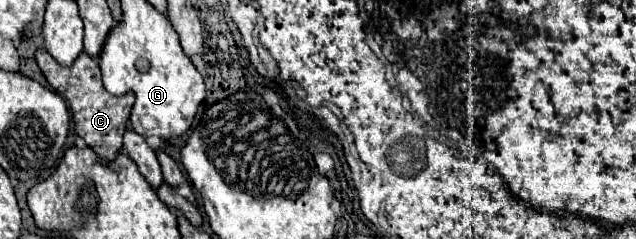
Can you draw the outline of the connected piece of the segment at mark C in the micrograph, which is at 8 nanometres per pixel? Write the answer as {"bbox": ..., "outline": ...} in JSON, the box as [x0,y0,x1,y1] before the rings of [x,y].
{"bbox":[37,49,135,161],"outline":[[[39,49],[37,63],[39,63],[45,79],[53,87],[53,91],[59,93],[67,101],[67,105],[73,113],[77,135],[87,143],[87,147],[91,147],[95,153],[101,153],[101,157],[105,157],[105,161],[113,161],[117,157],[117,153],[121,153],[123,133],[129,125],[129,113],[131,113],[135,97],[131,93],[127,93],[125,97],[115,97],[115,95],[107,93],[101,83],[101,69],[99,69],[97,61],[85,53],[81,53],[81,57],[75,61],[75,65],[61,67],[57,61],[53,61],[53,57],[45,49]]]}

